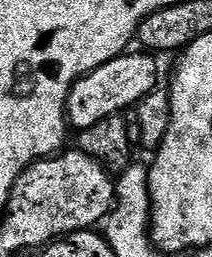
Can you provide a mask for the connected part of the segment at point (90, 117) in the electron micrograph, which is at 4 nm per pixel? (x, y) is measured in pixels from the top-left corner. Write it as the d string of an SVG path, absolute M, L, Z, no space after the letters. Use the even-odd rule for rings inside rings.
M145 51L126 52L120 57L92 69L85 77L73 84L69 93L67 121L74 130L90 129L95 123L106 121L108 117L124 114L124 109L132 110L151 90L158 88L156 56Z

